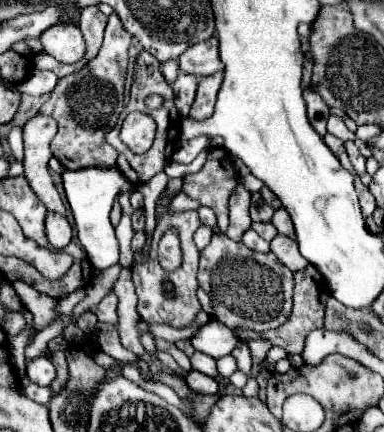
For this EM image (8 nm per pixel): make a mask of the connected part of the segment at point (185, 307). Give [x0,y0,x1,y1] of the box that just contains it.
[133,206,201,328]

